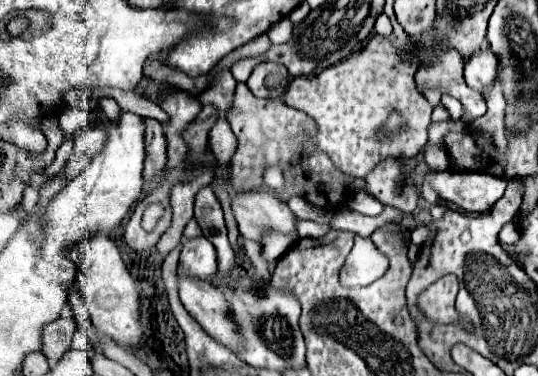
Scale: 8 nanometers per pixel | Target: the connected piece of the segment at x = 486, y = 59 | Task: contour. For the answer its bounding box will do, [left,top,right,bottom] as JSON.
[464,45,498,93]

